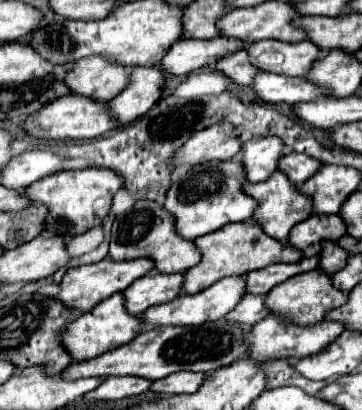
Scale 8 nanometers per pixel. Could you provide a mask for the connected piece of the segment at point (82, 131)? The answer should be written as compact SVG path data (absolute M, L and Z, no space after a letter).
M68 94L64 98L56 98L48 102L48 106L40 108L38 112L30 114L22 128L32 136L40 140L92 140L108 130L116 130L116 120L108 116L108 106L104 102L92 102L90 98L84 96L74 96Z

